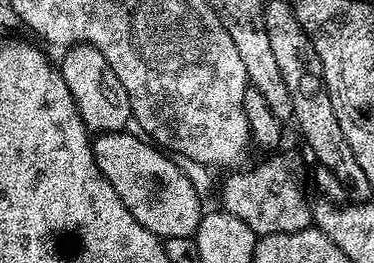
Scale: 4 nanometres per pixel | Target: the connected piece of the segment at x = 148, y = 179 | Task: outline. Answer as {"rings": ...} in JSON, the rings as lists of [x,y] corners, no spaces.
{"rings":[[[129,130],[113,131],[93,140],[94,160],[100,173],[104,173],[108,185],[116,189],[116,197],[124,201],[128,213],[132,213],[144,229],[163,241],[168,237],[194,236],[198,232],[204,206],[198,200],[193,181],[173,163],[175,160],[165,150],[137,134],[130,134]]]}

